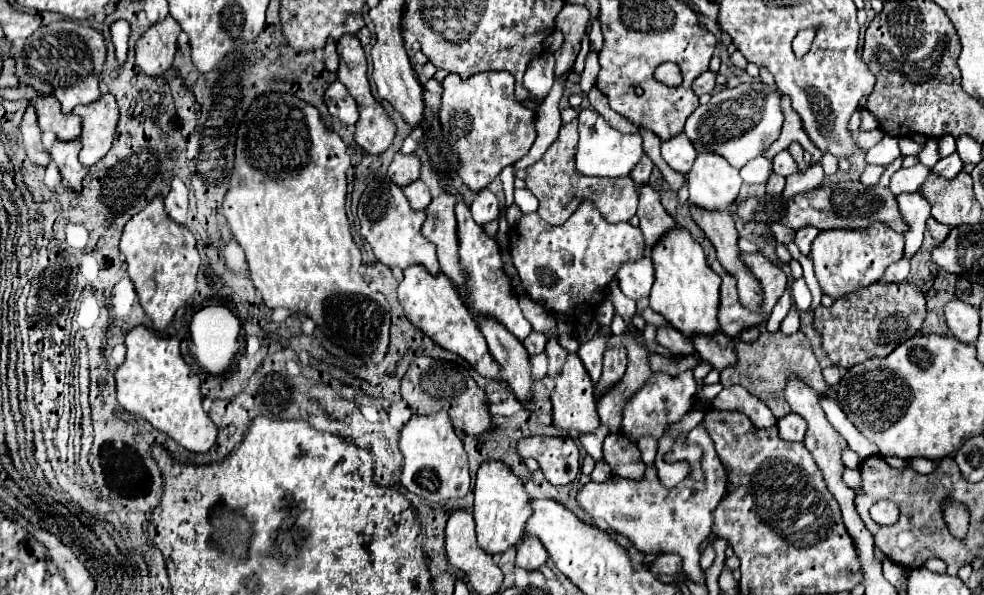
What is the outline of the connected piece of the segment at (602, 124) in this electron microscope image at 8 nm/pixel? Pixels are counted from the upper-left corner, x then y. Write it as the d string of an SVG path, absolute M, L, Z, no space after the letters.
M580 110L578 114L578 148L576 148L576 170L584 176L606 176L618 178L628 176L642 156L642 136L622 134L614 130L596 110Z

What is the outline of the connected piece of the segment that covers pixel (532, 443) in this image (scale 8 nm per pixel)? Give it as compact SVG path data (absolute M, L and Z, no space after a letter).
M522 438L516 452L520 458L534 458L550 484L568 484L578 476L578 448L570 438Z

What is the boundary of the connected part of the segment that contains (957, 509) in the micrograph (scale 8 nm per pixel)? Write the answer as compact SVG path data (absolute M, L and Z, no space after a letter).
M946 502L944 520L946 520L952 536L956 536L956 538L966 536L966 530L968 530L968 510L966 510L966 506Z

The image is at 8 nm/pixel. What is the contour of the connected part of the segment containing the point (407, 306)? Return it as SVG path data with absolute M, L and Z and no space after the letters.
M420 264L408 266L404 270L402 282L398 284L398 302L402 304L408 320L418 330L422 330L432 340L436 340L438 346L462 356L466 362L470 362L476 368L478 374L488 376L488 378L500 378L498 366L494 358L488 354L484 334L478 330L478 324L472 320L472 314L468 306L462 302L456 284L450 278L446 278L444 272L438 272L436 276L432 276Z

